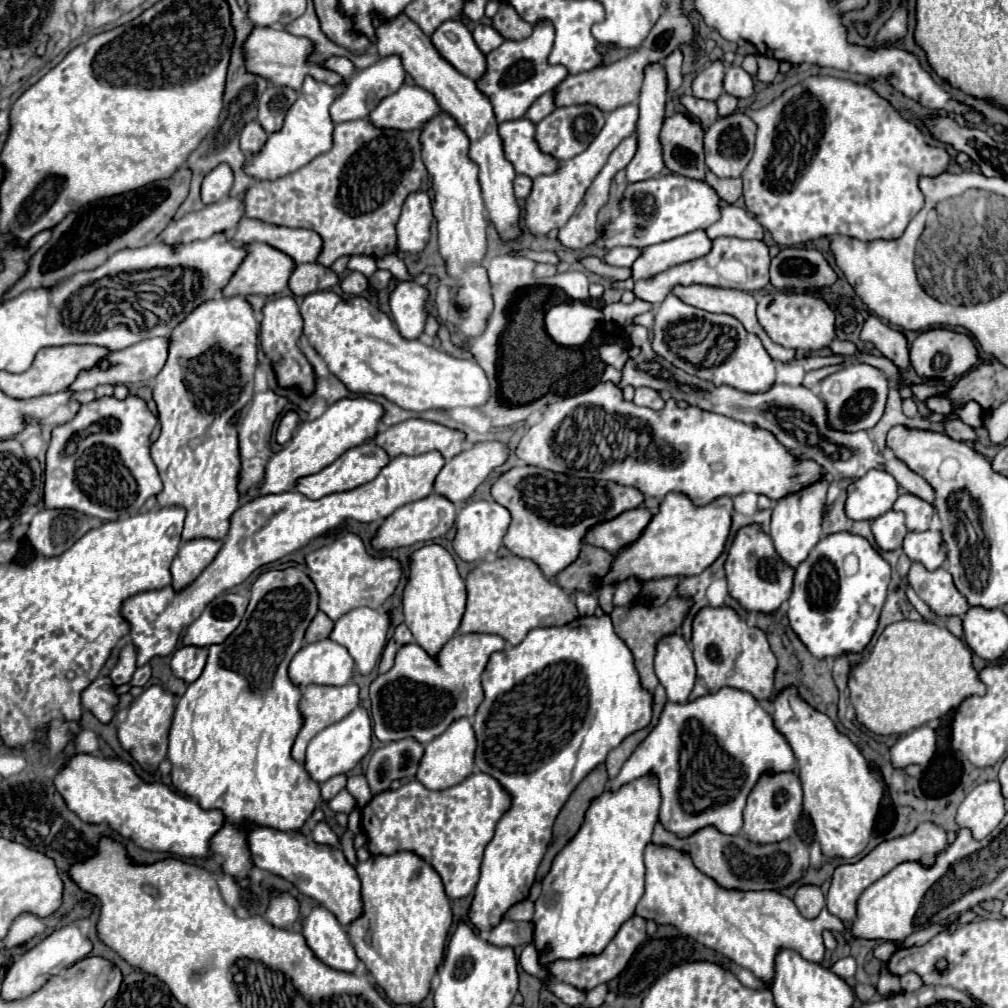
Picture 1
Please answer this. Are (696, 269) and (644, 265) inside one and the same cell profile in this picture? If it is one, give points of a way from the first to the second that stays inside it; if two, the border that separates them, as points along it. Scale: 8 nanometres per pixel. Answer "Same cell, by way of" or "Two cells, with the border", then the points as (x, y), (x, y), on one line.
Two cells, with the border (635, 281), (646, 280), (661, 274), (661, 272), (666, 272), (669, 268), (673, 268), (673, 266), (697, 260), (697, 258), (708, 254), (712, 247)

